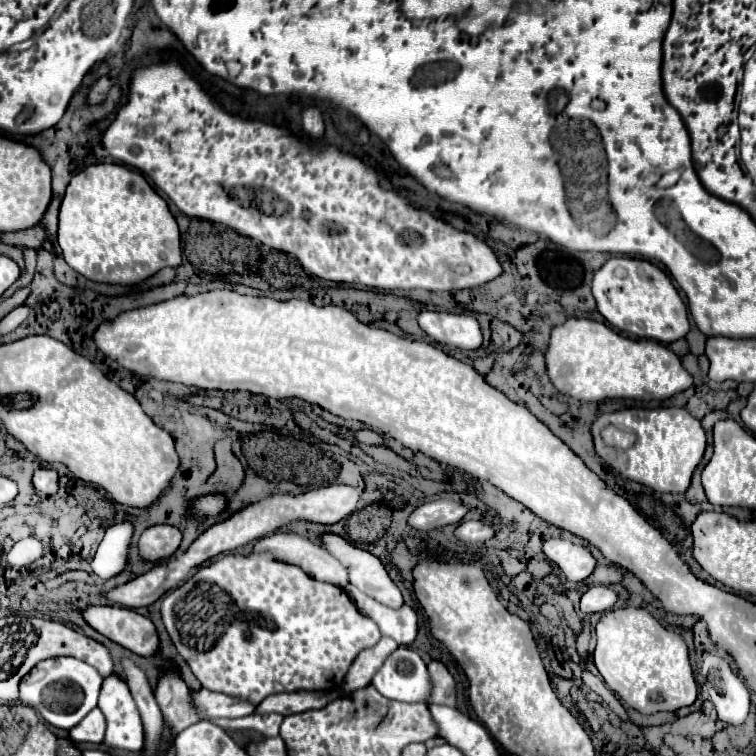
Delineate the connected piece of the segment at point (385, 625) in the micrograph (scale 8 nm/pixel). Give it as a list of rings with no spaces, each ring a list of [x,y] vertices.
[[[407,603],[397,609],[375,605],[373,613],[367,617],[371,617],[379,625],[381,635],[395,639],[399,645],[411,645],[417,635],[417,613]]]

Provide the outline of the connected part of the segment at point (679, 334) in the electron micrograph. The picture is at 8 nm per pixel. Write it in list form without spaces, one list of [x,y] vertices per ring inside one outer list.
[[[612,256],[593,275],[593,297],[599,313],[619,331],[637,339],[653,339],[659,343],[673,343],[683,339],[689,331],[689,319],[683,299],[673,287],[671,279],[651,261],[629,256]]]

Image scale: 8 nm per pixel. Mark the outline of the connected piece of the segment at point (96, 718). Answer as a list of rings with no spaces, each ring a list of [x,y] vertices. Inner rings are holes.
[[[95,707],[93,711],[89,711],[87,717],[79,725],[69,729],[69,735],[73,741],[89,741],[89,743],[99,745],[105,735],[105,717],[101,709]]]

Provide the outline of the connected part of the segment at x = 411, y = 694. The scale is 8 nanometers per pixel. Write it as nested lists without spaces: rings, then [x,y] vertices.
[[[397,647],[371,683],[383,697],[405,703],[429,703],[433,693],[427,665],[409,647]]]

